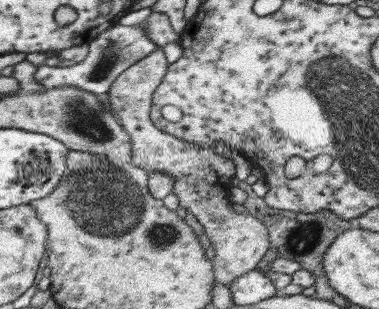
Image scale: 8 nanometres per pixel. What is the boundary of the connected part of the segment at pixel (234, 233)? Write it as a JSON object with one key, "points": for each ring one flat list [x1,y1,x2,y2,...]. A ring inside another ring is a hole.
{"points":[[162,49,151,53,126,69,111,86,111,107,119,123,133,139,133,162,137,167,169,173,175,179,174,194,179,204,198,220,214,246,212,260,216,281,227,288,233,280,257,269,268,251,268,229,264,221,249,212,235,212,231,202,231,179,237,175,237,165,231,158,223,158,213,148,179,139,165,132,153,122,153,95,164,82,170,63]]}

